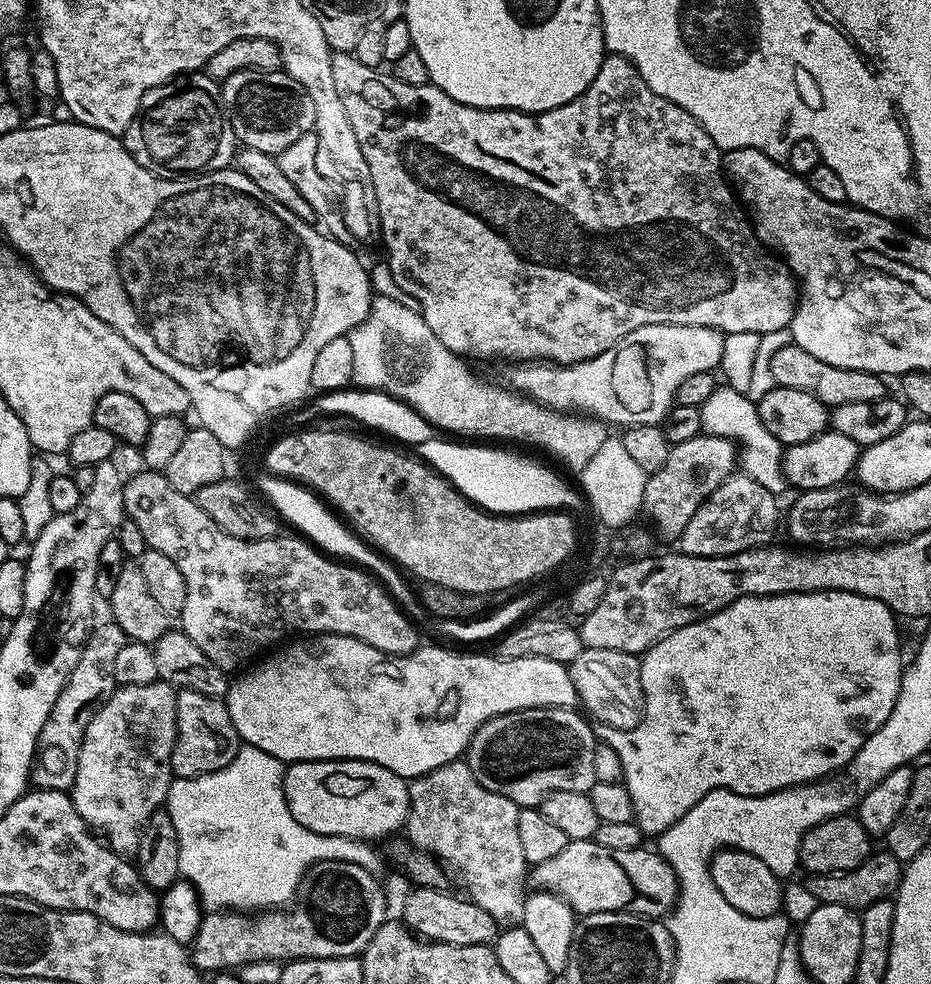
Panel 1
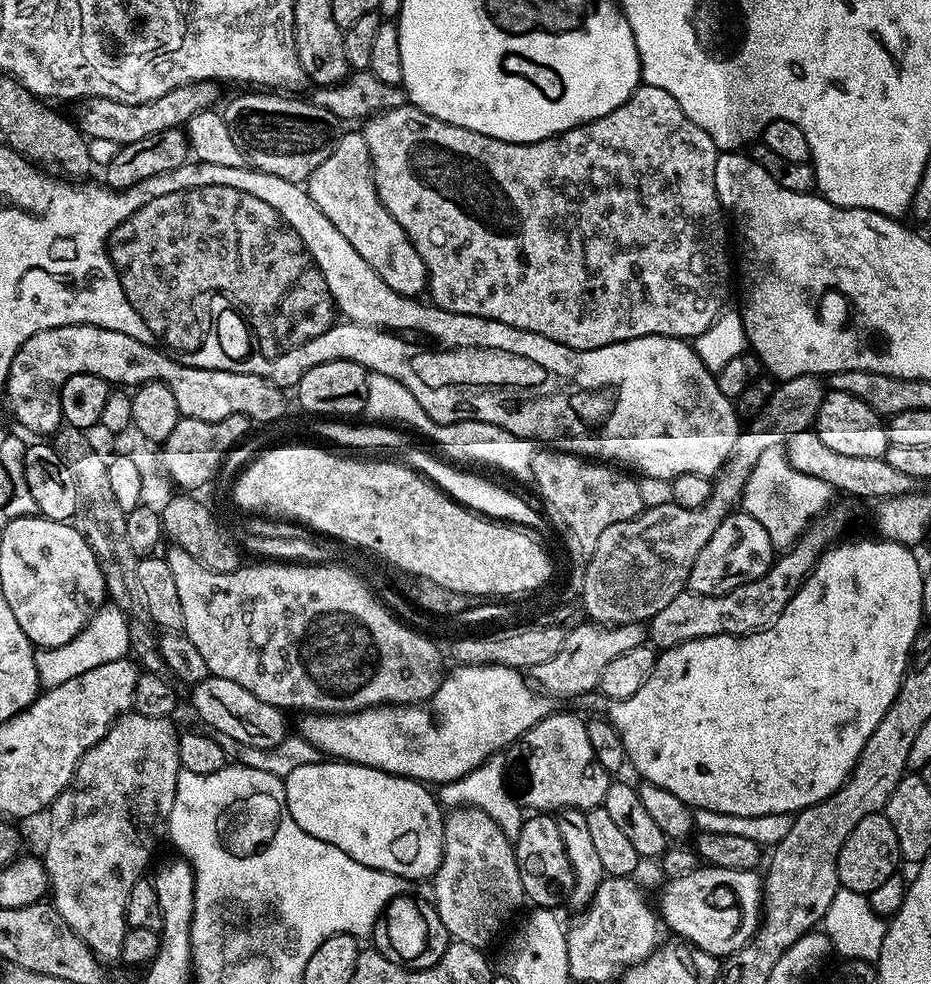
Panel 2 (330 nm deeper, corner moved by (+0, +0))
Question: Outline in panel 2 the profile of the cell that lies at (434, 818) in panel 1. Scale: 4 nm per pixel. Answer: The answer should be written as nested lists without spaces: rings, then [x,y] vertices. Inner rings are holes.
[[[467,806],[462,808],[453,808],[445,815],[444,818],[444,857],[440,863],[440,868],[436,871],[434,877],[434,883],[432,892],[434,897],[434,903],[436,905],[436,912],[442,918],[442,926],[446,926],[449,937],[453,941],[461,940],[466,942],[470,946],[479,948],[481,950],[487,949],[487,944],[499,934],[504,928],[504,920],[508,920],[516,911],[520,908],[520,903],[525,903],[526,897],[522,890],[522,878],[518,874],[518,862],[516,861],[516,850],[513,841],[502,831],[498,826],[498,822],[494,822],[494,818],[490,818],[490,814],[486,814],[480,808],[469,808]]]

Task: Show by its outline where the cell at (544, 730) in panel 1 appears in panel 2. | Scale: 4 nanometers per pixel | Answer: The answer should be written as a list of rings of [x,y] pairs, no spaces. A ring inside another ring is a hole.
[[[553,711],[552,715],[535,724],[512,745],[510,755],[512,764],[510,760],[506,776],[510,781],[511,791],[525,809],[532,808],[528,810],[536,814],[552,814],[562,808],[587,810],[603,805],[610,774],[602,770],[598,758],[594,758],[594,749],[590,746],[590,738],[586,734],[586,723],[583,719],[579,720],[568,712]]]

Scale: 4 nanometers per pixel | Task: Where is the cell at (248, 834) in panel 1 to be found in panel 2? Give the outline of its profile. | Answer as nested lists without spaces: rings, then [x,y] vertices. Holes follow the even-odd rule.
[[[231,762],[225,763],[222,770],[218,770],[214,774],[194,774],[193,772],[181,771],[178,782],[176,783],[176,793],[174,794],[174,806],[170,810],[167,818],[168,831],[167,839],[172,839],[172,844],[177,848],[176,852],[187,860],[195,872],[196,889],[194,890],[194,912],[192,924],[192,963],[195,964],[248,964],[248,956],[260,956],[260,952],[248,952],[248,948],[272,948],[272,952],[264,952],[264,964],[307,964],[310,958],[314,958],[314,950],[318,950],[318,946],[322,946],[322,942],[326,942],[326,938],[336,936],[340,932],[345,932],[357,938],[371,937],[376,927],[377,920],[384,915],[384,907],[391,900],[398,896],[405,895],[406,882],[400,876],[395,876],[389,872],[382,870],[374,870],[370,866],[362,866],[362,862],[354,862],[354,858],[350,858],[350,854],[346,854],[342,850],[338,850],[338,846],[330,846],[330,842],[322,842],[318,838],[314,838],[310,834],[306,834],[306,830],[302,830],[302,826],[298,826],[298,822],[294,822],[294,818],[290,814],[290,810],[286,806],[286,794],[284,793],[284,781],[274,774],[266,774],[266,770],[250,770],[250,766],[242,766]]]

